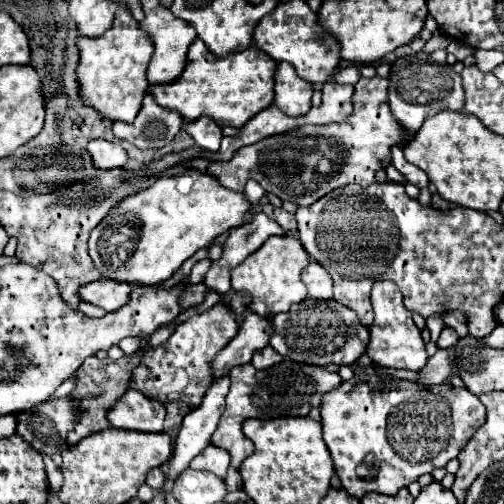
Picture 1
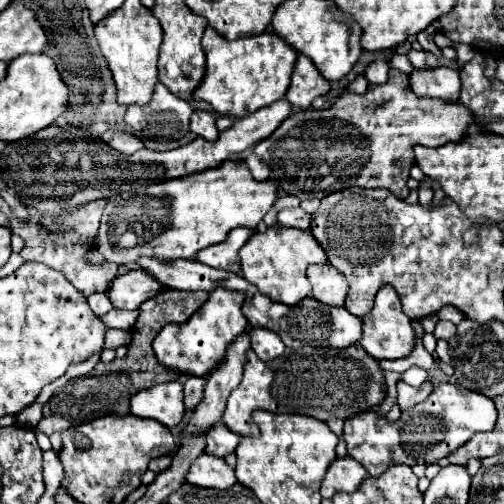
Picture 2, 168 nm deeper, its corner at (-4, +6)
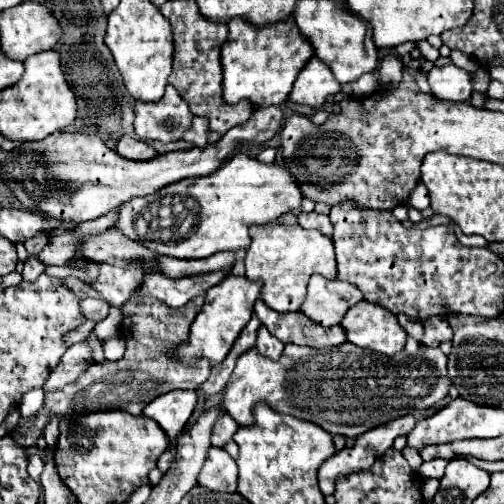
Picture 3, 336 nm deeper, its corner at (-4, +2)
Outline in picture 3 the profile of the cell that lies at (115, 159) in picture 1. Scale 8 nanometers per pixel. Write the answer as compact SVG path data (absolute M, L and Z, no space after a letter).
M122 136L118 146L116 146L116 152L128 160L152 160L158 156L158 152L148 146L146 142L142 140L136 140L136 138L130 138L130 136Z

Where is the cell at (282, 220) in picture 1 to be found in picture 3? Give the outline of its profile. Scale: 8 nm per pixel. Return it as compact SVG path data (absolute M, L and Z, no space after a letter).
M310 212L310 214L300 214L300 216L298 216L298 222L300 222L302 228L316 228L316 230L320 230L320 232L326 234L326 236L332 234L332 222L330 222L328 216Z

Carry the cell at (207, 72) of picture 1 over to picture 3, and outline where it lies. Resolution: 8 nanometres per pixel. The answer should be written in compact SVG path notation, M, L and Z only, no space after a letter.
M232 18L228 26L230 36L222 48L224 100L228 104L250 100L254 106L284 104L292 92L298 72L314 56L314 46L310 40L300 34L292 18L274 22L272 26L254 26L244 18Z

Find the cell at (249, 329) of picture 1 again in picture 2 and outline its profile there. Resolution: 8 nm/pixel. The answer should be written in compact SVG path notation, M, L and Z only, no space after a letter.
M244 332L236 340L232 340L226 348L226 354L218 368L208 376L204 398L200 406L196 406L190 424L184 428L184 434L196 434L200 430L208 430L214 426L222 414L232 388L236 388L242 380L242 368L246 362L246 352L250 350L250 334Z

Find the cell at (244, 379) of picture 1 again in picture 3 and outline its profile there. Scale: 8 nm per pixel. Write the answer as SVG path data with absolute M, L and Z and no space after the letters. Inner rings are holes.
M344 342L338 348L322 350L304 346L298 356L282 356L278 362L260 356L252 348L238 358L222 404L240 426L250 426L252 406L264 400L278 412L310 420L330 434L356 438L404 414L432 408L448 396L450 386L446 356L440 348L418 350L418 356L410 356L406 350L384 356ZM442 378L444 382L438 382Z

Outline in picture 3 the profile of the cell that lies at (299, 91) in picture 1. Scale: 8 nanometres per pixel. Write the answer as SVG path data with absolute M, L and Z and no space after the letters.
M314 56L298 74L294 82L294 90L290 92L290 100L312 108L322 108L322 104L326 102L326 96L336 94L338 90L340 90L340 84L336 82L328 66Z

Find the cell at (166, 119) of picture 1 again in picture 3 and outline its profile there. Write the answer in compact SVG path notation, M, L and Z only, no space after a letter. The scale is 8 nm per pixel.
M166 86L166 94L158 102L136 102L134 112L134 130L140 140L180 140L194 118L174 86Z

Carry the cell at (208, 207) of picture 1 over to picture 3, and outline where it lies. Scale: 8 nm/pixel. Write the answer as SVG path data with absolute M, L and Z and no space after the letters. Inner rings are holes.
M234 154L226 164L222 164L214 174L208 176L194 176L194 178L184 178L180 182L168 184L156 194L150 194L148 198L134 198L132 202L126 202L120 206L120 218L116 222L116 228L120 228L128 238L142 242L148 250L168 254L174 258L208 258L216 252L222 250L246 250L250 246L250 236L248 236L248 226L250 224L264 224L272 222L278 216L292 212L300 208L302 202L302 192L296 182L296 178L278 164L264 164L256 158L250 158L248 154ZM160 208L170 208L170 212L176 212L176 216L170 218L154 218L150 212L160 212Z

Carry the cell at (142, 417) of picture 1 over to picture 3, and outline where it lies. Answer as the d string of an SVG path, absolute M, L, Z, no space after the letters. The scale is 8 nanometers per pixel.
M172 390L172 394L162 394L160 398L152 400L144 408L144 416L156 420L160 428L166 432L166 436L172 440L184 430L188 418L196 408L196 402L196 392Z

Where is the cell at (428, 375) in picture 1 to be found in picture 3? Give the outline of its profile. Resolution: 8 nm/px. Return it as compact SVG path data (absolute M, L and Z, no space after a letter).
M406 414L394 422L364 432L360 438L356 438L352 448L344 448L334 456L330 456L318 470L318 482L322 494L324 496L334 494L334 480L338 472L368 470L376 462L376 456L384 454L392 446L396 436L408 436L414 424L416 424L414 414Z

